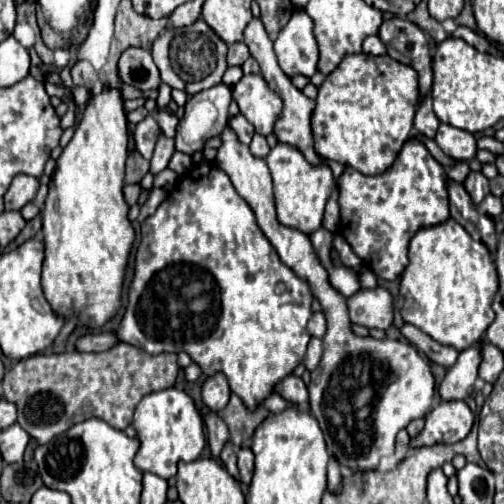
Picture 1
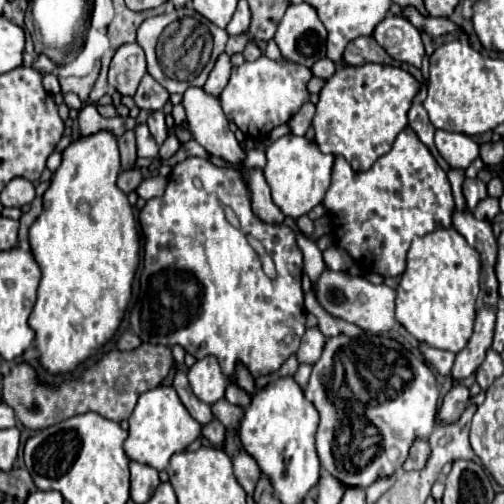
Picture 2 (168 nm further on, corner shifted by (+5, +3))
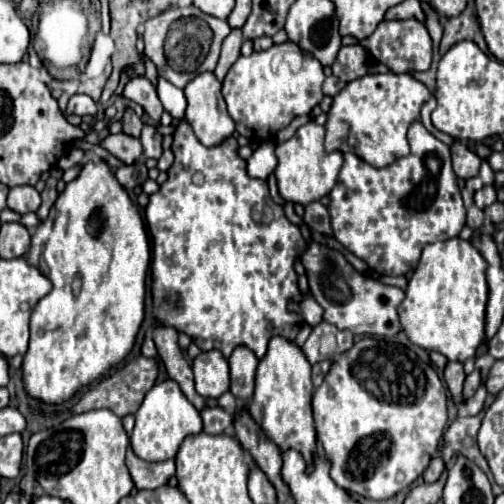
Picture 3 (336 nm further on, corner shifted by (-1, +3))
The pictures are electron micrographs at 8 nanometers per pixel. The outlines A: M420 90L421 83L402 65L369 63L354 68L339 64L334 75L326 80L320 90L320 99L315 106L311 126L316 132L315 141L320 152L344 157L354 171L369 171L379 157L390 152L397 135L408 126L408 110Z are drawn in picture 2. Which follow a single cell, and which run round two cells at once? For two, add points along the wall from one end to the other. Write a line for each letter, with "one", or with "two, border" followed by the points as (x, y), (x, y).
A: one

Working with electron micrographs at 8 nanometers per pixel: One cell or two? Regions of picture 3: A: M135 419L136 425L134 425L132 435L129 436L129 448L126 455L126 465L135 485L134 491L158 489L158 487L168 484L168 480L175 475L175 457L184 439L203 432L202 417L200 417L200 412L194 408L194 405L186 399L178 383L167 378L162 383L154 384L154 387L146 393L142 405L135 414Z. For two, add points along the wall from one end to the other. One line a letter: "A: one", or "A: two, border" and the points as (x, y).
A: two, border (129, 448), (140, 458), (151, 462), (174, 458)

